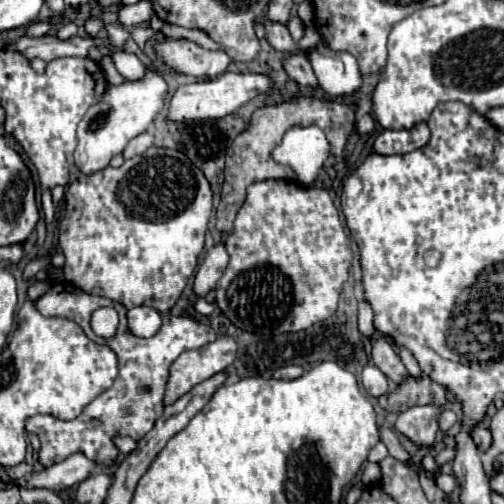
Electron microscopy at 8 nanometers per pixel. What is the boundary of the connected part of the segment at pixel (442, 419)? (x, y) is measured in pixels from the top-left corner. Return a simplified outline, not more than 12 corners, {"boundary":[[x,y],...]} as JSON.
{"boundary":[[444,409],[438,417],[440,431],[446,433],[454,423],[456,415]]}

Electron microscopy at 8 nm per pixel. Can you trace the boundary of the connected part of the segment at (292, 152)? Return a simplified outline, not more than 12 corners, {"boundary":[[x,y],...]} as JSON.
{"boundary":[[316,125],[292,127],[272,157],[310,187],[330,155]]}

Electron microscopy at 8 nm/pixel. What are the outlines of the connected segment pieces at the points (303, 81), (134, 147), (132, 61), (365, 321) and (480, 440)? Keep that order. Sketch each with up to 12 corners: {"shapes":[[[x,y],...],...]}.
{"shapes":[[[304,55],[286,57],[284,69],[298,85],[316,87]],[[140,133],[126,145],[124,159],[144,153],[154,137]],[[114,51],[112,63],[126,79],[140,79],[144,63],[132,53]],[[358,303],[358,327],[364,337],[374,333],[372,307]],[[472,427],[470,435],[480,451],[492,443],[490,431],[484,427]]]}

